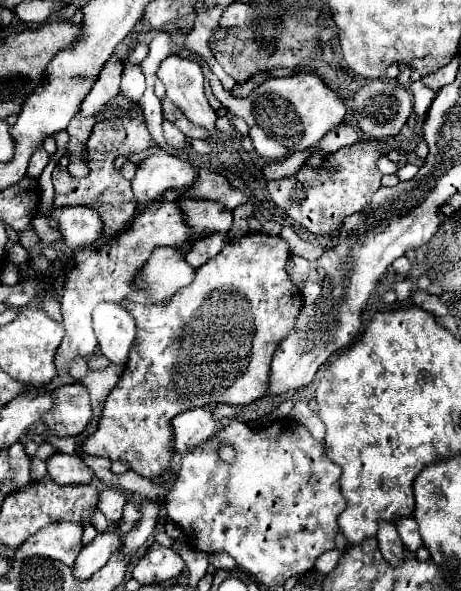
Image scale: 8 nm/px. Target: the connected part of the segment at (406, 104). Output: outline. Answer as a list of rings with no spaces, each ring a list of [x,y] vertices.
[[[375,79],[369,85],[361,87],[353,97],[353,117],[357,121],[359,131],[365,133],[369,141],[383,141],[387,137],[395,137],[401,133],[403,125],[413,113],[411,95],[405,91],[403,85],[397,85],[397,79]]]

